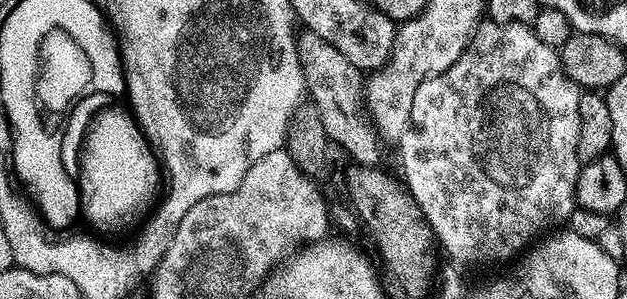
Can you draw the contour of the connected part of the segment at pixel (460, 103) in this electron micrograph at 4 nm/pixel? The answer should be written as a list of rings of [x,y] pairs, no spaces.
[[[483,20],[478,24],[478,31],[476,31],[470,42],[466,45],[466,50],[458,57],[456,64],[452,64],[452,68],[448,68],[444,72],[440,72],[440,76],[432,76],[428,80],[424,80],[424,84],[420,84],[420,88],[416,88],[416,96],[412,99],[412,116],[410,117],[410,124],[406,127],[406,131],[402,133],[401,138],[396,143],[398,149],[398,158],[402,161],[402,174],[406,177],[404,181],[405,189],[414,198],[414,203],[420,208],[420,212],[426,217],[426,223],[430,226],[431,233],[435,239],[439,238],[442,241],[444,249],[450,253],[450,258],[454,262],[459,262],[462,266],[494,266],[497,262],[509,263],[511,260],[517,259],[535,240],[541,239],[551,228],[558,228],[558,226],[567,221],[570,213],[576,207],[576,195],[578,192],[578,171],[580,163],[578,161],[578,141],[580,140],[580,88],[576,83],[566,76],[562,71],[562,61],[560,54],[555,47],[542,43],[540,39],[534,34],[533,29],[524,22],[496,22],[493,20]]]

